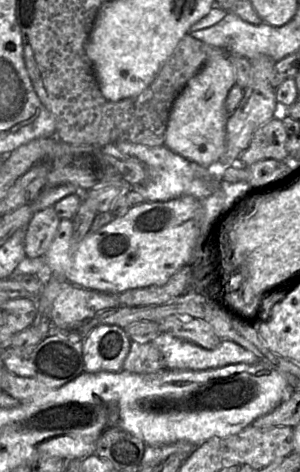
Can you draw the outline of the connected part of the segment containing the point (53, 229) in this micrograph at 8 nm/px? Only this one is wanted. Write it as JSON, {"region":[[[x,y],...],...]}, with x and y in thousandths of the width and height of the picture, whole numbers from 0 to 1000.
{"region":[[[163,439],[107,453],[87,477],[80,513],[87,544],[147,544],[190,492],[200,466],[180,439]]]}

